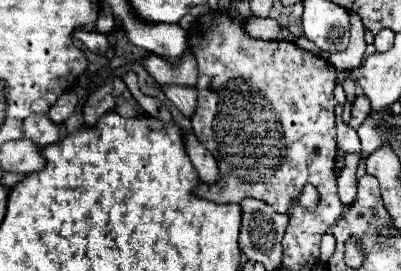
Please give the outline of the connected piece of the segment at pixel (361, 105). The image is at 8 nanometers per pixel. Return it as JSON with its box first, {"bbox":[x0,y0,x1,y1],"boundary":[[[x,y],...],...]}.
{"bbox":[348,96,368,130],"boundary":[[[358,96],[358,98],[354,100],[352,118],[350,118],[348,124],[350,124],[354,130],[358,130],[360,124],[366,120],[366,116],[368,116],[368,98],[366,98],[366,96]]]}

